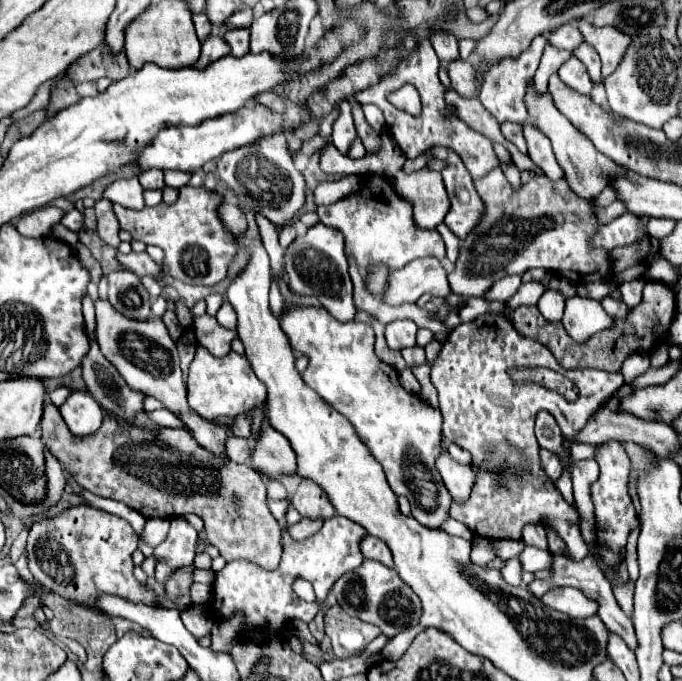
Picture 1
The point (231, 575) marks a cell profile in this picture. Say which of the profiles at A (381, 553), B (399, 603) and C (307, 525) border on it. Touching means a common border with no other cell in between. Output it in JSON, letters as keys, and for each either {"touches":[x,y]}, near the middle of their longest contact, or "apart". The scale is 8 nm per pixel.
{"A":{"touches":[359,545]},"B":{"touches":[342,575]},"C":{"touches":[305,537]}}

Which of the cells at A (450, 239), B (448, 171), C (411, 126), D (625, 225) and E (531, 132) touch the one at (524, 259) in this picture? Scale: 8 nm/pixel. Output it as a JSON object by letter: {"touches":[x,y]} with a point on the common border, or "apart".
{"A":{"touches":[458,254]},"B":{"touches":[485,210]},"C":{"touches":[487,173]},"D":{"touches":[598,246]},"E":{"touches":[553,179]}}

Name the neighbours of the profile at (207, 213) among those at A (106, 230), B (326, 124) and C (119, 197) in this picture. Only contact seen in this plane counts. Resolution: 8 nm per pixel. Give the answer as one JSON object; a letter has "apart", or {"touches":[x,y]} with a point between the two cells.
{"A":{"touches":[116,216]},"B":"apart","C":{"touches":[129,207]}}

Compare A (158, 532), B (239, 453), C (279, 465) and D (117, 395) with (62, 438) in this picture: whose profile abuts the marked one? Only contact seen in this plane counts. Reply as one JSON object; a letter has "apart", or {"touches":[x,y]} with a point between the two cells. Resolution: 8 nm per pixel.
{"A":{"touches":[157,518]},"B":{"touches":[234,460]},"C":{"touches":[256,471]},"D":{"touches":[117,419]}}

